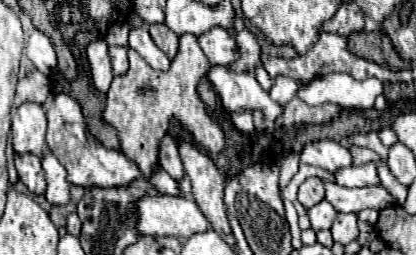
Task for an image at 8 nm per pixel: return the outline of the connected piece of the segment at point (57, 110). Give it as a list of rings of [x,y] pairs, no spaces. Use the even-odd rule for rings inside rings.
[[[51,94],[43,106],[45,106],[47,118],[49,118],[47,146],[57,156],[57,160],[65,166],[67,180],[71,184],[77,184],[83,188],[91,188],[91,186],[111,188],[111,186],[127,186],[133,178],[141,176],[139,168],[131,160],[127,160],[123,152],[105,148],[101,142],[97,142],[89,134],[89,130],[85,126],[85,118],[81,114],[81,106],[71,96]]]

